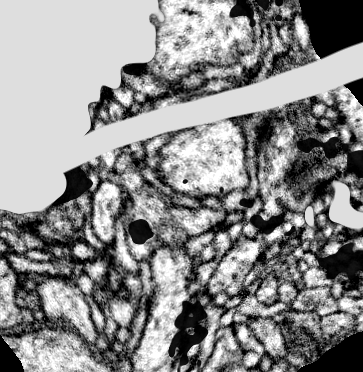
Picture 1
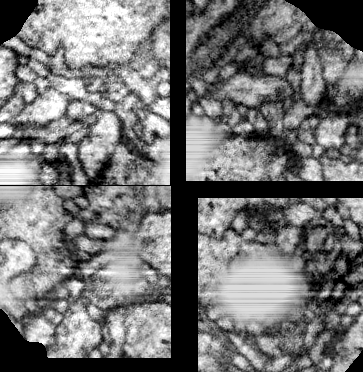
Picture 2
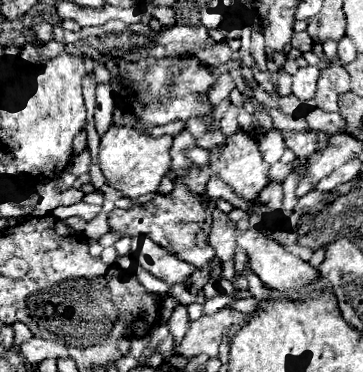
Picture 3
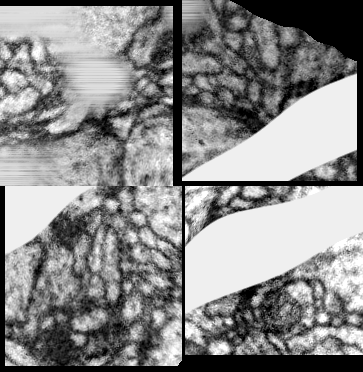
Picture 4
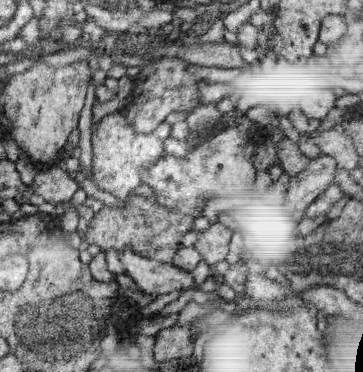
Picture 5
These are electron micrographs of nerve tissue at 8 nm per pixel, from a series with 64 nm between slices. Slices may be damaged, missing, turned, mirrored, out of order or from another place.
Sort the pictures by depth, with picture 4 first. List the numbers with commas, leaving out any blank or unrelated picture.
4, 2, 5, 3, 1

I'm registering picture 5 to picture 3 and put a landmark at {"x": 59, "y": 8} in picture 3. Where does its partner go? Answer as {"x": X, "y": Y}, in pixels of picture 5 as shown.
{"x": 82, "y": 6}

